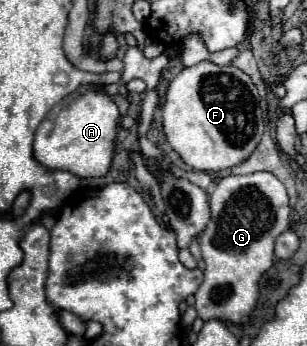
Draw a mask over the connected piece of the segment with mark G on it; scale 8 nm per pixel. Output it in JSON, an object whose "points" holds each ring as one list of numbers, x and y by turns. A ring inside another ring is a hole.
{"points":[[254,172,248,176,226,176,222,178,210,194,210,222,200,234,200,248,202,258,206,262,204,282,194,294,194,308,198,318,204,322,216,318,220,322,232,324,246,324,250,314,254,312,258,298,260,298,260,278,274,262,274,242,276,238,290,228,290,204,284,184,270,172]]}

